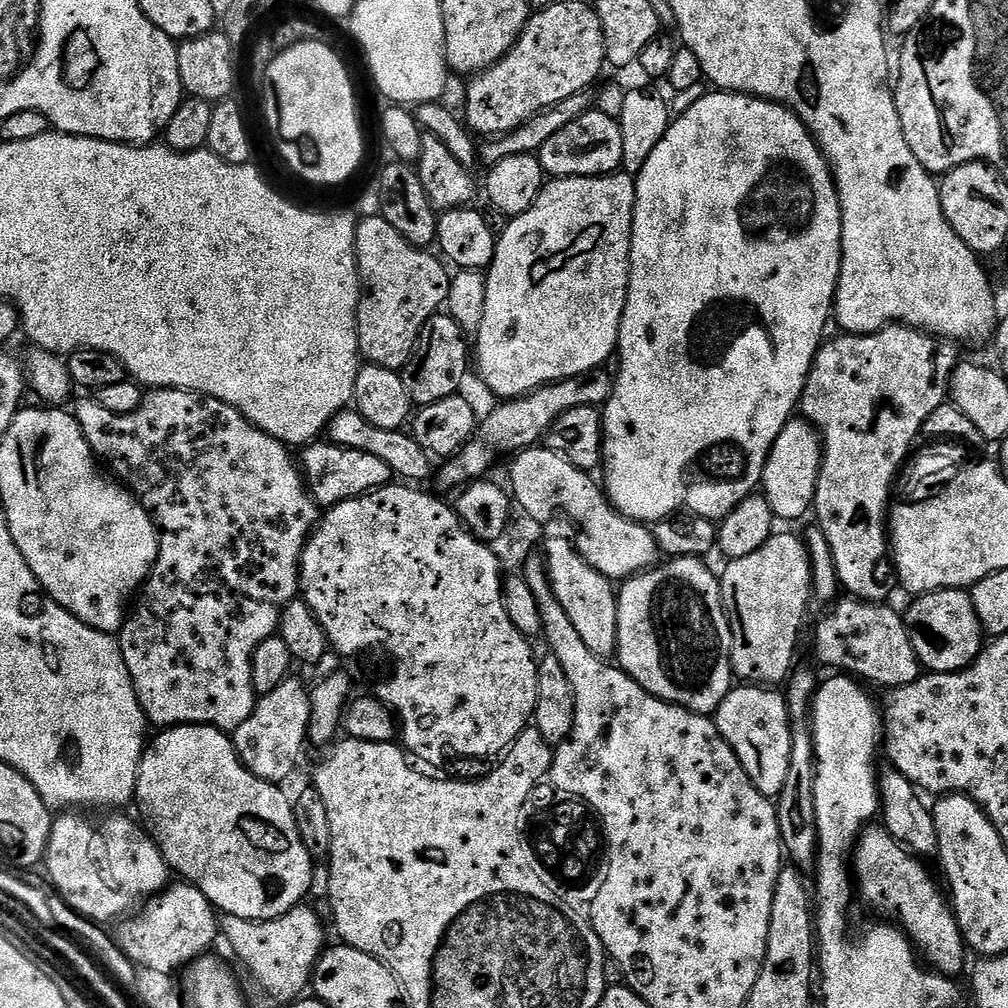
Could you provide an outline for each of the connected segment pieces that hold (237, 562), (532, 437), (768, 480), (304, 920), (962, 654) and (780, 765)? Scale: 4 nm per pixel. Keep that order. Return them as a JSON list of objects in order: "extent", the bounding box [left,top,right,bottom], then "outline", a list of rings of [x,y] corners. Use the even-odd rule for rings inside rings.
[{"extent":[72,388,318,732],"outline":[[[157,388],[149,391],[138,410],[125,416],[110,414],[90,396],[80,399],[73,406],[72,413],[82,427],[82,434],[85,434],[92,451],[109,469],[113,468],[111,471],[127,485],[140,505],[150,513],[160,534],[160,556],[154,562],[152,573],[142,585],[142,591],[135,601],[136,609],[133,612],[131,609],[118,633],[122,658],[126,662],[126,670],[130,670],[132,685],[147,723],[160,724],[159,726],[209,724],[211,728],[218,728],[222,732],[235,732],[238,726],[242,726],[242,722],[246,722],[246,718],[250,718],[258,699],[252,685],[252,651],[262,642],[266,642],[266,638],[277,635],[284,606],[297,599],[300,591],[300,555],[304,543],[318,523],[318,505],[308,493],[308,486],[304,483],[297,461],[288,453],[291,451],[282,441],[266,434],[261,428],[255,428],[234,406],[218,402],[218,398],[187,392],[181,388]]]},{"extent":[434,368,612,489],"outline":[[[599,368],[585,375],[562,380],[557,384],[544,385],[526,396],[497,403],[497,408],[485,420],[483,417],[479,421],[472,439],[456,453],[454,458],[445,463],[448,465],[441,472],[439,469],[435,473],[434,481],[436,480],[440,488],[459,489],[473,480],[487,477],[491,473],[488,471],[491,470],[492,463],[499,456],[507,457],[541,443],[552,428],[553,422],[566,410],[582,405],[601,407],[606,404],[611,396],[612,385],[612,376],[605,369]]]},{"extent":[760,418,822,520],"outline":[[[793,418],[786,426],[782,426],[782,434],[774,442],[770,454],[764,463],[764,473],[760,475],[762,485],[762,495],[770,506],[773,517],[780,520],[800,520],[804,515],[811,513],[814,508],[816,498],[816,487],[818,486],[818,474],[820,473],[820,457],[822,455],[822,445],[820,434],[803,418]]]},{"extent":[218,906,326,1002],"outline":[[[307,906],[292,908],[285,916],[273,920],[247,920],[221,915],[218,932],[223,939],[224,936],[228,939],[233,954],[252,971],[266,995],[289,1002],[301,999],[309,991],[312,970],[326,948],[324,924],[319,914]]]},{"extent":[903,588,982,672],"outline":[[[939,588],[936,592],[917,595],[913,600],[916,601],[909,606],[908,612],[903,613],[904,625],[910,634],[910,642],[914,646],[916,656],[928,672],[960,672],[976,661],[982,651],[982,629],[978,614],[972,605],[972,597],[965,589]]]},{"extent":[714,682,792,797],"outline":[[[751,682],[741,683],[726,694],[726,698],[716,708],[714,719],[716,729],[722,734],[722,738],[726,738],[738,762],[742,762],[742,770],[746,770],[755,788],[763,796],[779,797],[786,786],[786,774],[790,774],[790,750],[792,749],[792,716],[788,712],[785,693],[772,686],[761,686]]]}]

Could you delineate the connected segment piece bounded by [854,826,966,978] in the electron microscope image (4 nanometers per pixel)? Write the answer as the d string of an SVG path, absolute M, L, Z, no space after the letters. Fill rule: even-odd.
M869 826L860 833L854 849L854 880L858 885L858 896L880 915L877 917L899 925L911 940L912 947L925 961L929 960L927 963L935 971L942 976L956 978L964 968L964 936L960 933L949 897L942 888L940 893L935 878L924 864L927 863L923 859L903 848L887 828Z

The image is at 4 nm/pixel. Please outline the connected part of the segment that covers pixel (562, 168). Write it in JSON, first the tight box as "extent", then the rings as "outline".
{"extent":[538,110,622,178],"outline":[[[599,110],[584,112],[574,122],[562,126],[538,153],[540,165],[552,178],[566,176],[607,176],[619,169],[622,160],[620,125],[611,116]]]}

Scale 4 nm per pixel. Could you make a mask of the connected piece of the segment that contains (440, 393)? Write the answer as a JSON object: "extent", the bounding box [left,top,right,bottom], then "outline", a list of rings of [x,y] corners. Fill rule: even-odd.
{"extent":[402,314,470,406],"outline":[[[447,314],[432,316],[422,326],[422,330],[418,334],[418,342],[414,346],[406,366],[402,369],[406,394],[410,394],[412,403],[416,406],[442,402],[442,398],[450,398],[463,389],[460,387],[463,386],[464,379],[468,376],[468,368],[470,372],[470,340],[464,334],[462,326]]]}

